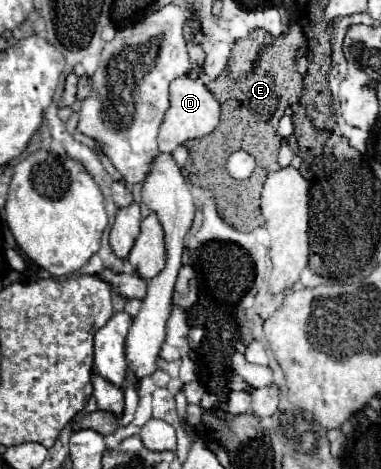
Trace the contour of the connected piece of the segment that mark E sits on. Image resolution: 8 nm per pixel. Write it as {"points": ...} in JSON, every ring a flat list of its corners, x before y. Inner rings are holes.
{"points":[[292,23,290,31,286,35,280,35,280,37,272,37,266,31,256,29,246,39,236,41,224,73,208,83,208,89,212,91,212,95,218,99,218,103,222,107,220,125,214,133,210,133,202,139,186,141,186,147,190,149,190,159,186,163,186,171,190,175,190,181,194,185,200,185,200,187,212,191,214,203,218,207,218,215,230,227,234,227,238,231,252,231,264,223,262,213,260,213,260,191,262,191,266,175,280,167,278,159,276,159,278,147,280,147,280,137,276,133,278,121,292,103,298,103,300,93,302,93,302,75,296,71,296,59,300,55,306,55,306,37,304,37,298,23],[238,149,248,151,256,159,256,169,246,181,236,181,226,173,226,161,228,161,230,153,234,153]]}

